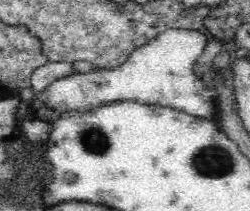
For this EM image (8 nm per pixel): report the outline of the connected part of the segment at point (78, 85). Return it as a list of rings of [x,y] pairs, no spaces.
[[[165,30],[153,42],[135,49],[121,66],[91,70],[87,73],[75,70],[71,76],[55,80],[45,90],[36,93],[24,106],[24,111],[35,120],[51,125],[59,120],[61,114],[68,111],[87,113],[119,100],[137,100],[139,104],[173,106],[173,109],[179,112],[218,122],[222,107],[220,92],[214,86],[207,87],[202,78],[194,74],[194,63],[202,55],[206,44],[207,37],[197,30]]]

